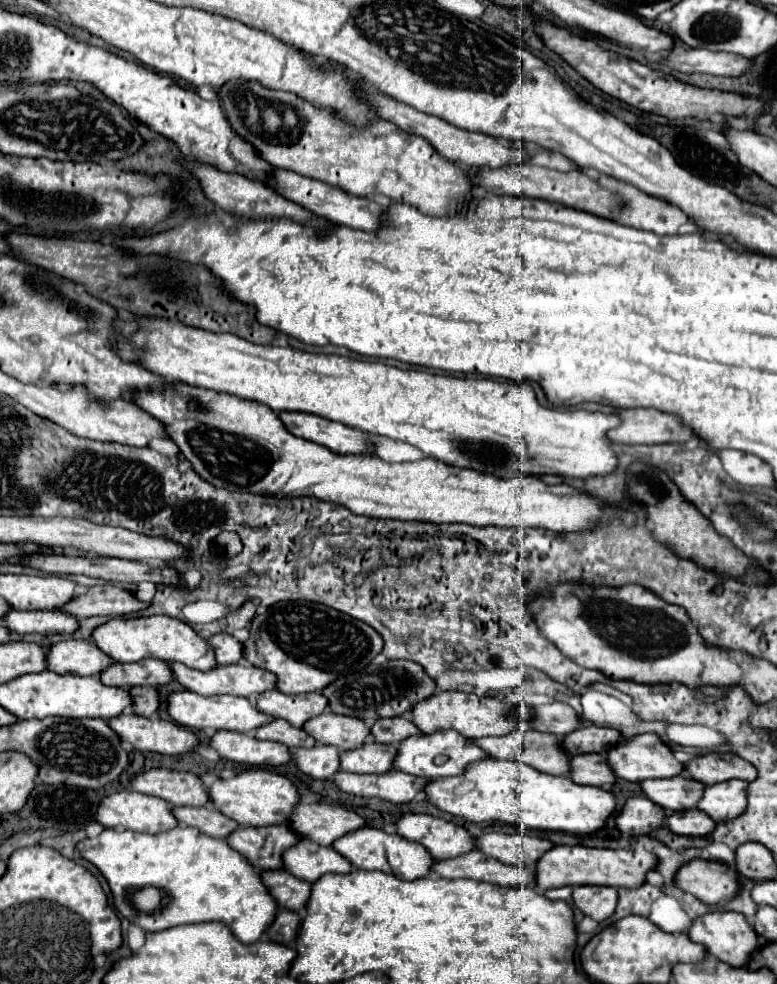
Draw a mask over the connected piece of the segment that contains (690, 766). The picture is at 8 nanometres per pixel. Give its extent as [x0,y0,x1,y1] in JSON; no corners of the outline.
[686,752,758,786]

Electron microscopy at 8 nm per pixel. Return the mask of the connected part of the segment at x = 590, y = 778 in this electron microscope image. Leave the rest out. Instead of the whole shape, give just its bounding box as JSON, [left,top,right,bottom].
[570,754,616,786]

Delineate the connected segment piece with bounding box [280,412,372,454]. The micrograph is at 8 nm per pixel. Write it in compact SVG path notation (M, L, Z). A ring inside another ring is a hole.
M280 412L280 418L294 436L324 444L336 454L372 454L366 446L366 436L340 422L308 416L306 412Z

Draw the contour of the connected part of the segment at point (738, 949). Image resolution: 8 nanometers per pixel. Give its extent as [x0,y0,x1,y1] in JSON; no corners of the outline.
[688,912,758,968]

